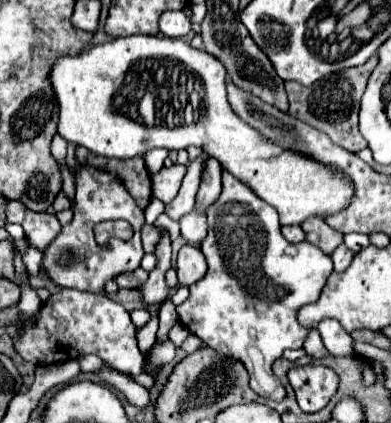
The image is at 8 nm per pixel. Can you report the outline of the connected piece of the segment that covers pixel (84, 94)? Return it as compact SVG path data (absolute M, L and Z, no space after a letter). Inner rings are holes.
M130 35L130 37L120 37L114 39L110 43L102 43L96 45L76 57L60 57L56 59L54 67L52 67L52 85L60 103L60 121L58 121L58 133L76 145L86 147L88 151L92 151L94 155L100 157L116 157L116 159L130 159L136 155L144 155L146 151L154 149L154 147L164 147L164 149L186 149L190 145L200 147L204 153L208 153L210 157L216 157L220 161L220 165L232 173L236 179L240 179L244 185L248 185L262 201L266 201L268 205L272 205L278 215L280 215L280 225L302 225L308 217L330 217L336 215L340 211L344 211L354 197L354 185L352 181L346 177L346 173L342 169L336 169L332 165L324 165L322 161L316 161L308 155L302 153L292 153L290 149L284 149L280 145L276 145L274 141L264 141L264 137L260 137L260 133L256 133L256 129L252 129L248 123L240 121L240 117L236 117L234 109L228 103L228 91L226 91L226 79L228 73L224 69L224 65L220 65L220 61L216 61L216 57L212 57L208 51L200 51L194 49L192 45L184 43L182 39L166 39L166 37L156 37L156 35ZM142 61L146 63L146 67L150 67L154 71L154 79L150 83L150 89L154 87L154 91L158 91L158 101L160 105L154 105L154 125L146 125L144 117L138 113L138 101L144 97L144 93L148 93L146 89L136 87L136 69L134 65ZM152 61L158 63L160 67L164 67L168 63L170 67L170 77L166 77L166 73L162 71L160 77L156 73L156 67L152 67ZM180 73L192 73L200 79L202 89L204 89L204 107L206 107L206 115L198 117L194 123L184 123L184 115L182 115L182 101L180 101Z

